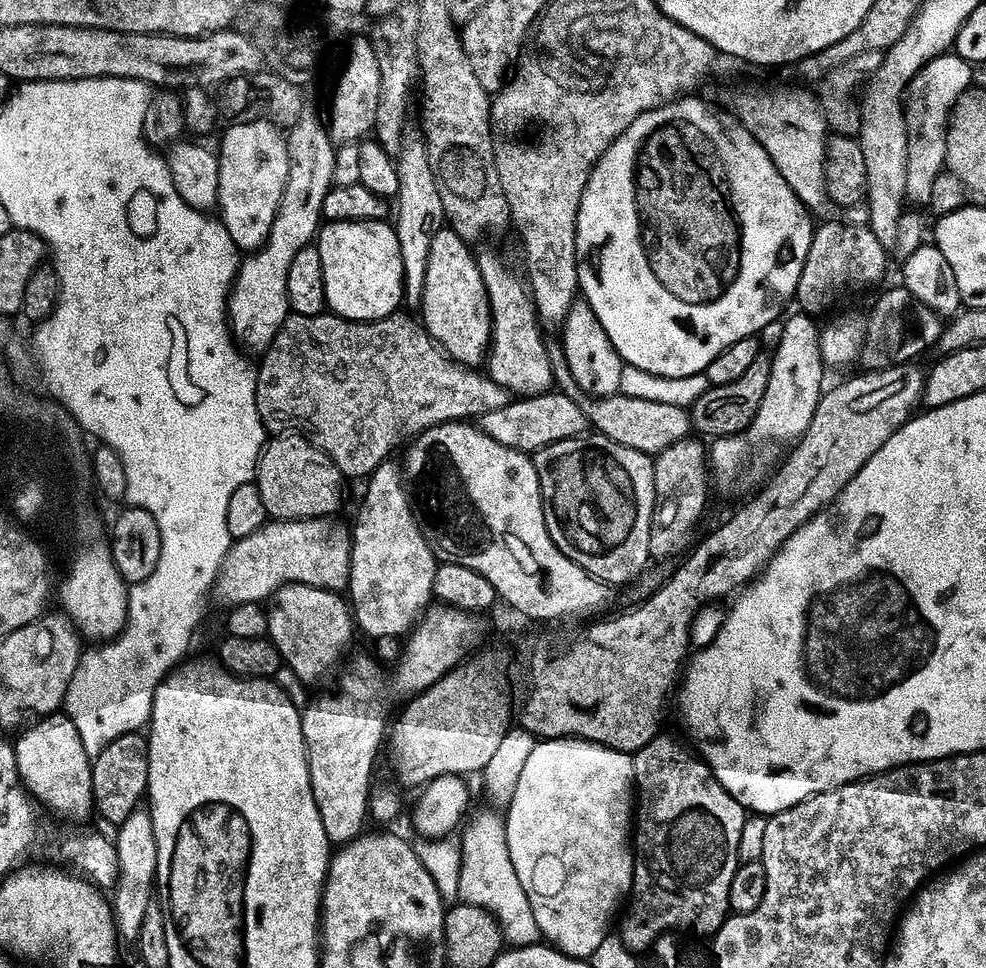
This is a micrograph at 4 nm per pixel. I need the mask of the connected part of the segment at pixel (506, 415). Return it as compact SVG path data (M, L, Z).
M536 394L511 402L498 411L485 411L482 430L507 448L517 448L529 454L540 451L552 444L560 444L566 440L580 438L586 430L589 431L585 409L580 407L568 396L562 394Z

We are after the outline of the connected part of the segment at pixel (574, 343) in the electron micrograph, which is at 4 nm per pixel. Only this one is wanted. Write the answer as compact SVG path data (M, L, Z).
M577 299L568 315L562 321L564 336L564 360L572 380L585 392L588 398L603 398L617 395L623 370L626 367L619 354L614 350L610 338L598 322L591 306L584 299Z

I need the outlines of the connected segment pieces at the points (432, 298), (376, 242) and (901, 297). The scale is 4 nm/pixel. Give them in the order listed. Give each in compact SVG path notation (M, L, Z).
M451 230L437 231L430 246L429 265L426 266L424 300L418 312L424 315L422 328L433 343L456 363L476 366L486 356L492 335L492 317L488 307L488 292L480 273L477 253L471 252L469 241Z
M383 220L328 222L319 231L318 247L322 258L324 298L331 315L341 316L343 320L375 322L401 311L405 303L402 250L397 229L391 223Z
M897 286L893 292L886 293L877 302L872 318L868 318L866 322L868 335L865 335L862 347L865 369L887 369L907 365L930 344L934 346L939 343L940 335L946 327L945 321L938 313L925 307L921 307L918 310L920 312L912 313L912 306L914 307L913 296L903 286Z

